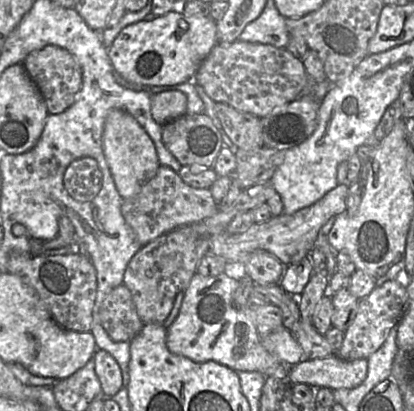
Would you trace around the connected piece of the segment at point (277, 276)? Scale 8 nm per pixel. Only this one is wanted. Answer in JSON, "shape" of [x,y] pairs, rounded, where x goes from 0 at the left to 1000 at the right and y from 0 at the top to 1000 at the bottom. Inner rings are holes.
{"shape":[[[640,608],[609,613],[587,645],[597,674],[626,693],[671,691],[691,650],[667,623]]]}

